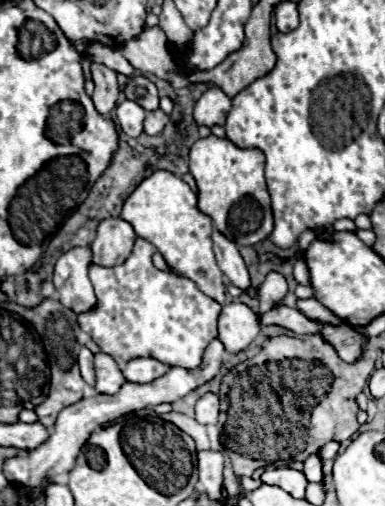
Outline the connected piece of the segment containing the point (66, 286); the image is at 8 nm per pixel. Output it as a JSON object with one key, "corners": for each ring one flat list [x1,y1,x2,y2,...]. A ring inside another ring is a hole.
{"corners":[[74,247,74,249,66,251,54,265,54,287,58,291,58,299,62,301,64,307,68,307,68,309,72,309,76,313,90,311,96,305,96,295,94,295,92,283,88,279,90,263,92,263,90,247]]}

